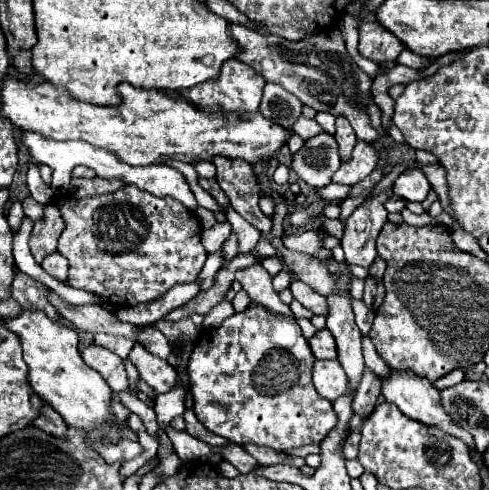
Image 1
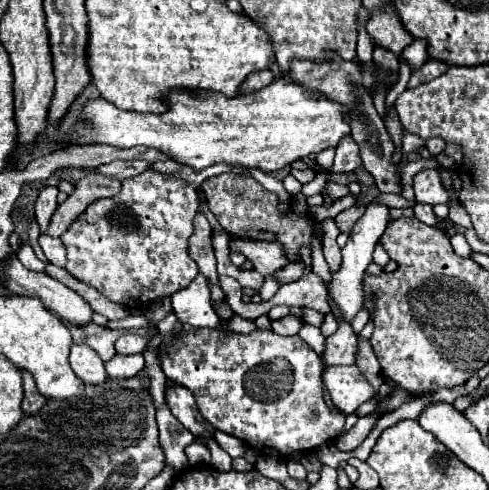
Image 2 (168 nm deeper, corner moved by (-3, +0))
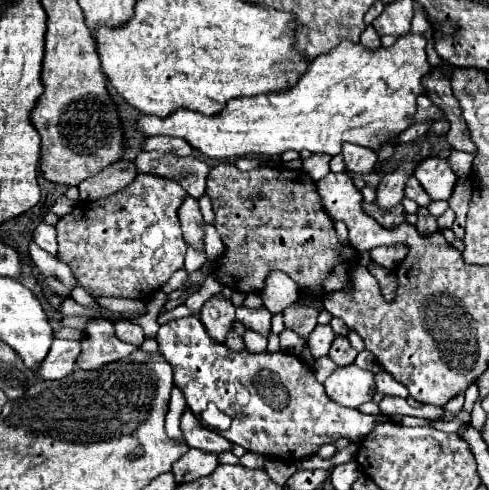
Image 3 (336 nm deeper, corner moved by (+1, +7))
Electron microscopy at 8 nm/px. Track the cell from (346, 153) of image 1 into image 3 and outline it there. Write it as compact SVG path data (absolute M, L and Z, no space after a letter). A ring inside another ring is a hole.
M344 144L342 146L342 156L344 156L346 168L354 174L372 172L372 166L376 162L376 152L370 152L368 148L354 146L354 144Z

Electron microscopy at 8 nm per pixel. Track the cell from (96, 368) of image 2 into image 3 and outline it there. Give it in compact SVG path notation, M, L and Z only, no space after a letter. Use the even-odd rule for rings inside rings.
M54 340L42 368L38 368L38 378L42 380L62 380L76 368L76 356L80 354L78 340Z

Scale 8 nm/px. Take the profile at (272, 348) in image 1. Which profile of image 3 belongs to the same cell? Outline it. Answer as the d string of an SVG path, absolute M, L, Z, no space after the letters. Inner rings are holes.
M198 316L176 318L162 324L156 340L164 358L174 368L174 384L182 390L188 410L200 418L204 404L218 404L232 416L230 430L220 434L246 452L298 462L314 456L320 446L334 444L338 438L362 440L376 424L388 420L332 402L324 386L314 378L314 370L296 356L284 352L232 352L224 344L216 344Z

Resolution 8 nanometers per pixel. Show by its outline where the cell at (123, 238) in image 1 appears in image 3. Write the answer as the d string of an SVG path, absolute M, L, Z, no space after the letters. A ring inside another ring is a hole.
M138 174L134 182L126 186L122 192L106 196L96 202L80 202L70 214L58 220L56 224L60 244L58 256L66 264L70 264L82 288L104 296L146 300L152 292L162 288L178 268L184 266L186 242L178 222L178 206L182 204L184 196L186 192L182 192L182 186L176 184L174 180L152 174Z

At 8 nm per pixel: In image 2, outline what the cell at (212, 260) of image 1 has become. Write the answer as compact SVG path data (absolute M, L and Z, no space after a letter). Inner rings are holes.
M230 239L230 251L246 255L262 275L272 275L290 263L286 249L278 241L250 241L250 239Z

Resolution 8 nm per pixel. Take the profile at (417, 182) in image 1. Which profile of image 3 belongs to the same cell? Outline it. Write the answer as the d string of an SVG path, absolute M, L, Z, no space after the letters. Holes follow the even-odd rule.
M426 158L416 168L414 176L432 200L448 200L456 184L456 172L446 158Z

